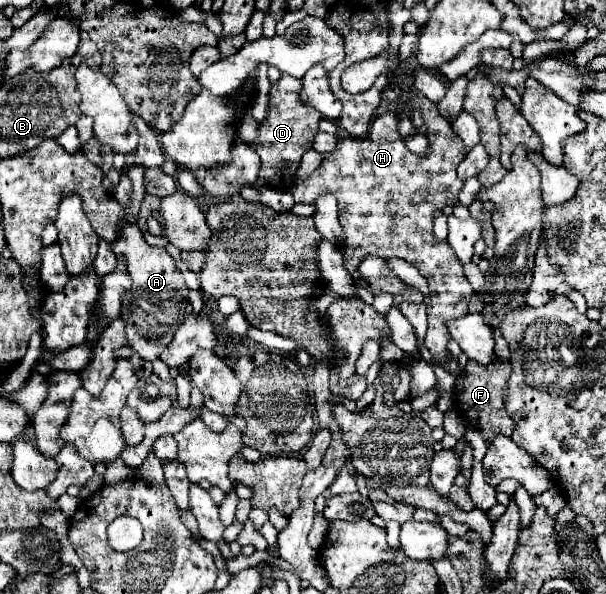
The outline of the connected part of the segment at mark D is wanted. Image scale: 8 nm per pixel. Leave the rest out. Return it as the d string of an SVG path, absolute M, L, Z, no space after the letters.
M281 75L281 79L279 79L279 83L275 83L273 87L271 87L271 91L269 91L269 111L267 111L267 119L259 125L259 137L251 143L251 147L261 155L261 171L259 171L259 179L263 179L265 183L261 183L261 185L267 185L267 187L271 187L271 189L289 189L289 185L291 185L291 181L295 179L295 169L299 167L299 161L301 161L301 155L307 151L307 149L311 149L311 143L313 143L313 137L317 135L317 131L319 131L319 119L323 117L323 115L319 115L319 111L315 111L315 107L307 107L307 103L299 103L299 87L303 85L303 81L301 79L295 79L295 77L291 77L291 75Z

